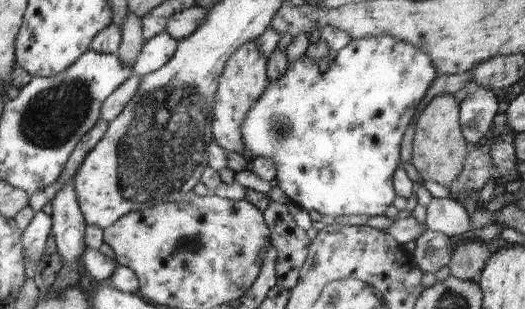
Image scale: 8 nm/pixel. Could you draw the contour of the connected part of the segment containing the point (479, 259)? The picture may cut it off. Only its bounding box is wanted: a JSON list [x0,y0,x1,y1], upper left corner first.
[448,239,492,284]

